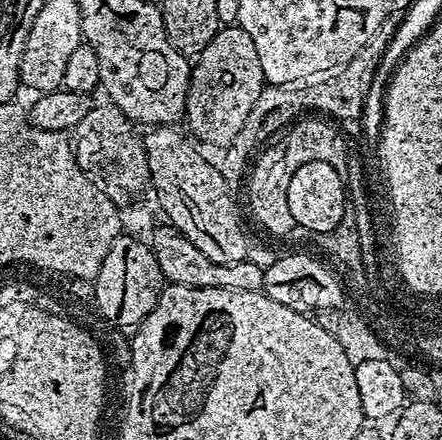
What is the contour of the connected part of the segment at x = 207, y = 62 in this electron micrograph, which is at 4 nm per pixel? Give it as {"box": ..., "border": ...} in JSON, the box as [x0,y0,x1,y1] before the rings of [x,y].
{"box":[185,25,264,144],"border":[[[237,25],[220,26],[191,67],[185,106],[186,130],[192,136],[195,134],[194,138],[200,144],[231,143],[264,86],[261,61],[257,61],[257,49],[253,49],[253,37],[249,37],[249,33]]]}

